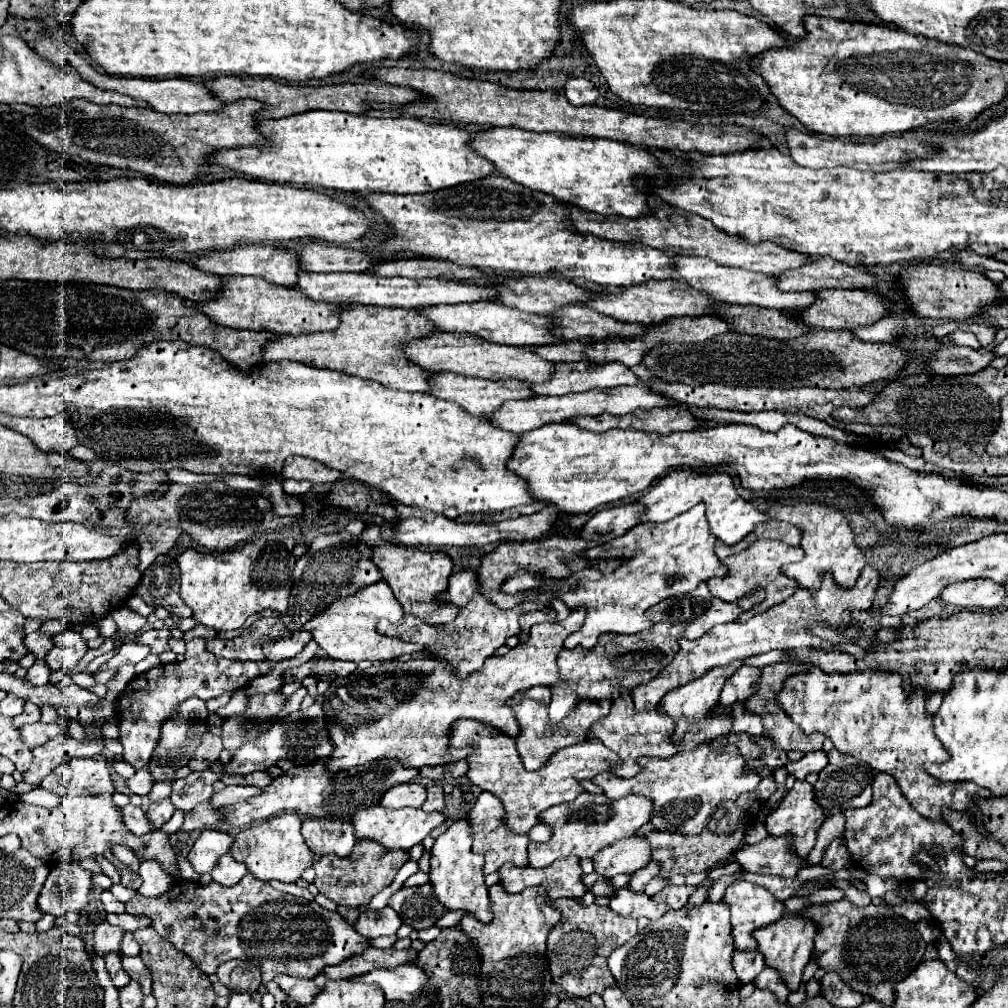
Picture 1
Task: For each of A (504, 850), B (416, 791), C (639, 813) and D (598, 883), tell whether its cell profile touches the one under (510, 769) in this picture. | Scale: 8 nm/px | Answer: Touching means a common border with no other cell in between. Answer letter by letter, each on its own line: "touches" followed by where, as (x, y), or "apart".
A: touches (504, 815)
B: apart
C: touches (558, 804)
D: apart

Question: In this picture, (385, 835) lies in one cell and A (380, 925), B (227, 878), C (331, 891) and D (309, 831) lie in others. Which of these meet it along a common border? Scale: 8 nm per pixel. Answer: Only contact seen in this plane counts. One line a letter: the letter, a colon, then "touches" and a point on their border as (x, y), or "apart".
A: apart
B: apart
C: touches (382, 844)
D: touches (354, 830)

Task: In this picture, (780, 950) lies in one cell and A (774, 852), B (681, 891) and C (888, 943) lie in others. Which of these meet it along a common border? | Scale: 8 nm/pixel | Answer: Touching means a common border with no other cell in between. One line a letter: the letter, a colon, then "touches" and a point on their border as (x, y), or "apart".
A: apart
B: apart
C: touches (816, 932)

